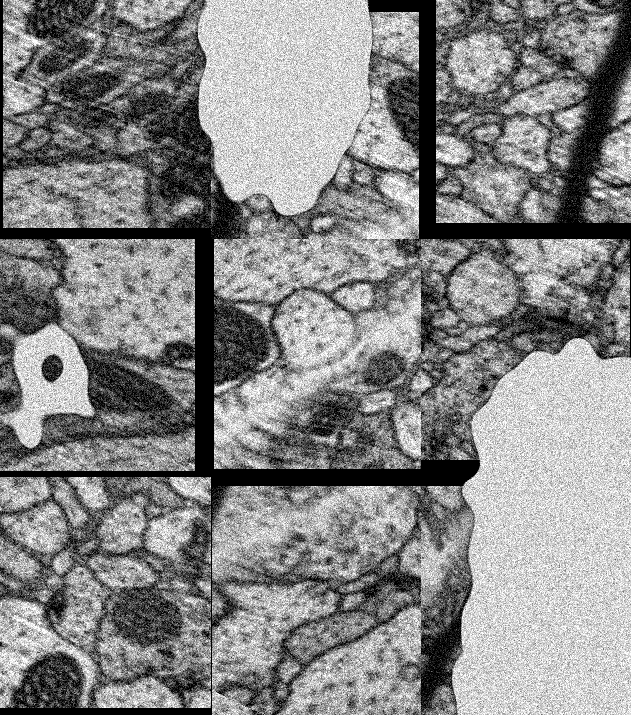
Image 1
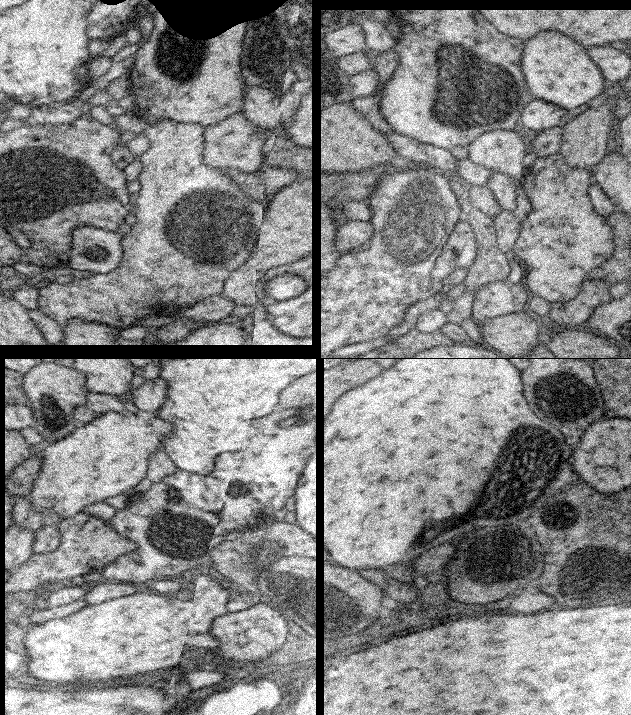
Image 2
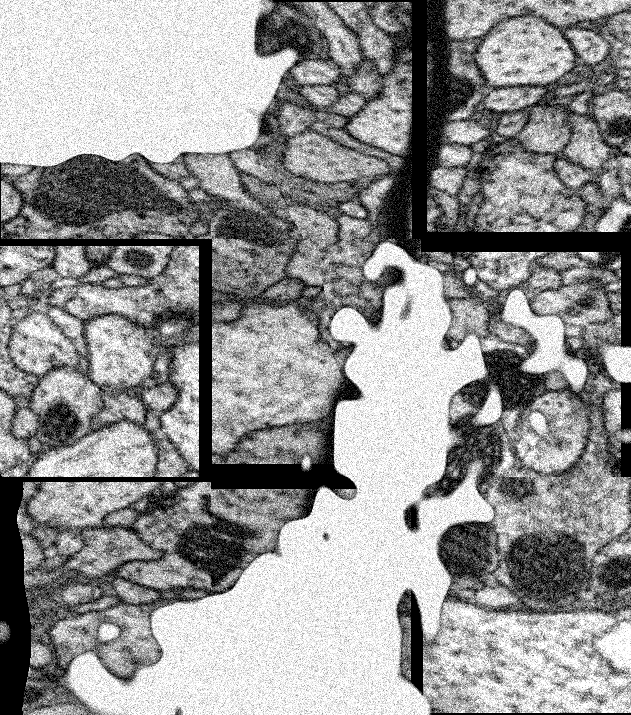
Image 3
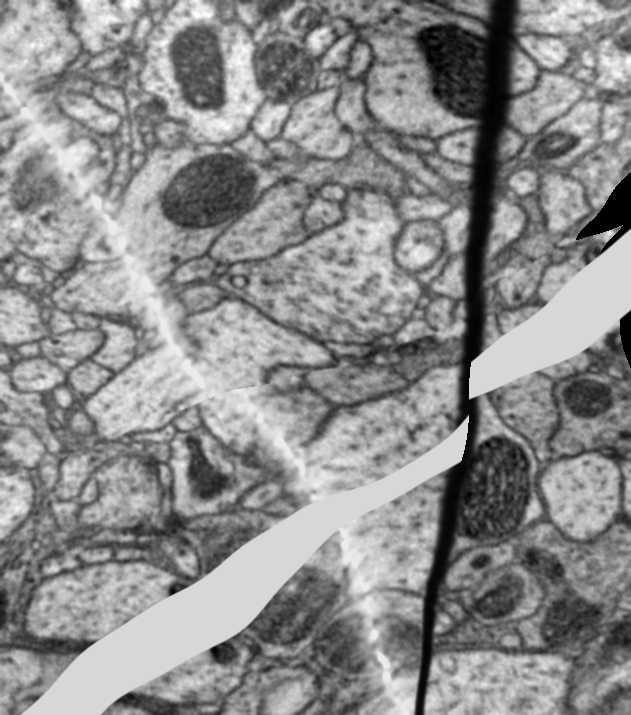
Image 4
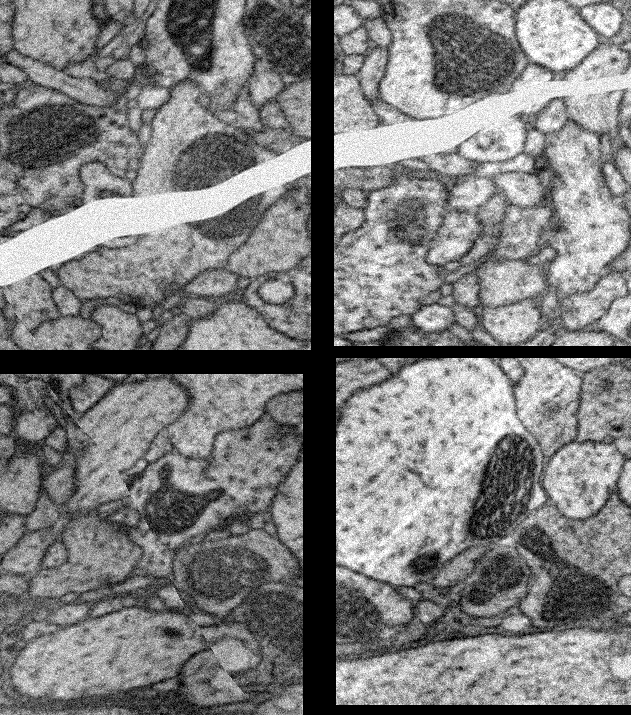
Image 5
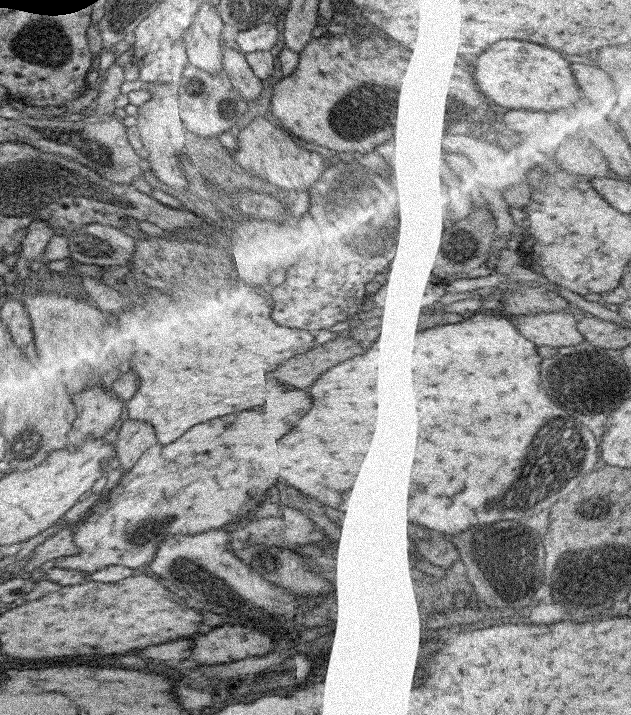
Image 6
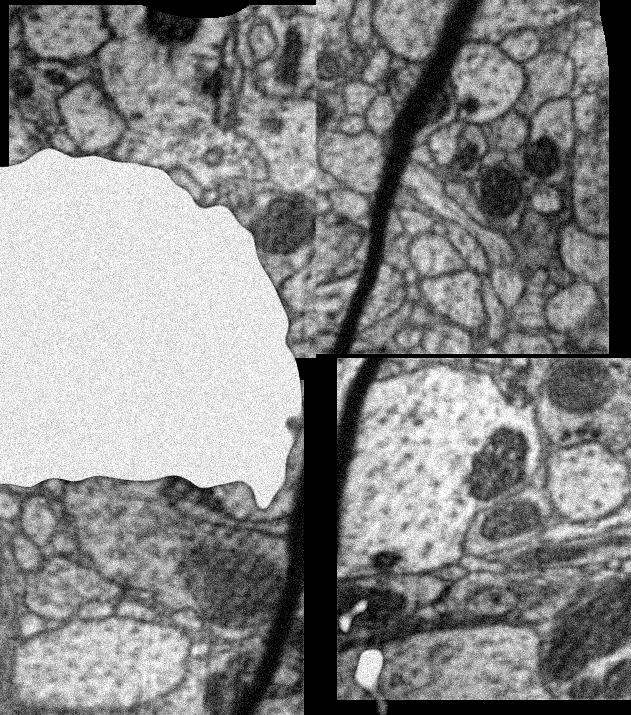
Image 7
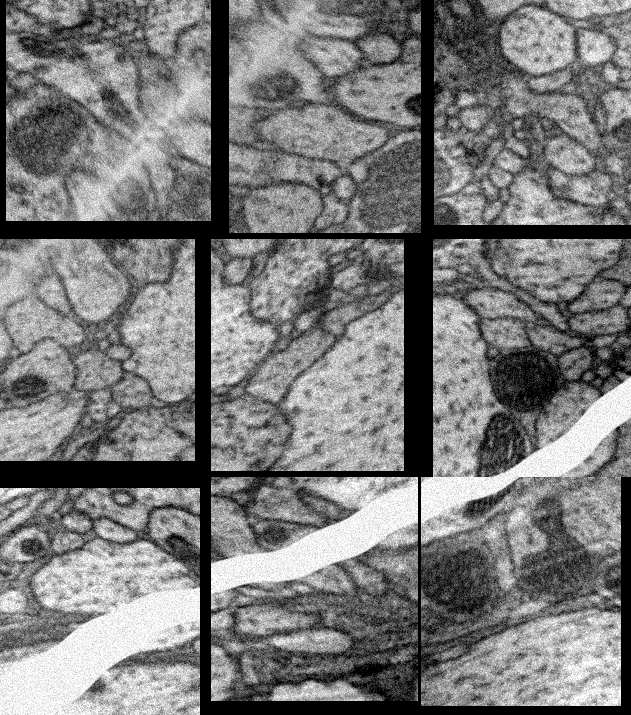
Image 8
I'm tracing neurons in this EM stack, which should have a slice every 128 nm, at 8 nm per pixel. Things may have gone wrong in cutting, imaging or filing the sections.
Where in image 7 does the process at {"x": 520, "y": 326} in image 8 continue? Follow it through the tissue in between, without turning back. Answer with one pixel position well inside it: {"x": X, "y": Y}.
{"x": 460, "y": 298}

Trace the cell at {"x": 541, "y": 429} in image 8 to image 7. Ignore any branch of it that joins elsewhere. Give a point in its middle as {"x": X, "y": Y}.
{"x": 589, "y": 481}

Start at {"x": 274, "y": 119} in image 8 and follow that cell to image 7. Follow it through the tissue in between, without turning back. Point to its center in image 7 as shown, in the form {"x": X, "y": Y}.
{"x": 359, "y": 161}

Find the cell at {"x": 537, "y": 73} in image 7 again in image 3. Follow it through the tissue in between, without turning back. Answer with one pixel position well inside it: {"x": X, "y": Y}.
{"x": 545, "y": 132}

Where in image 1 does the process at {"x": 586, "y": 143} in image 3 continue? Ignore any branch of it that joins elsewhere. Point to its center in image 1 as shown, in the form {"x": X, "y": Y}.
{"x": 419, "y": 436}

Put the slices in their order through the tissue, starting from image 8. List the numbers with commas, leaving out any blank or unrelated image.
8, 6, 3, 2, 5, 4, 1, 7

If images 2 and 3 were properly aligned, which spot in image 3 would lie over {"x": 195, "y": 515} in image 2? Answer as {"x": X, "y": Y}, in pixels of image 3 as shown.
{"x": 213, "y": 527}

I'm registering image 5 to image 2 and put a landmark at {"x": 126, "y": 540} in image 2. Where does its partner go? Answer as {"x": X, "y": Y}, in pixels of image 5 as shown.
{"x": 130, "y": 549}

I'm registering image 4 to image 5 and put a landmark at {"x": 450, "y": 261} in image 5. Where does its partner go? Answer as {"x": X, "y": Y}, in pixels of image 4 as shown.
{"x": 420, "y": 272}

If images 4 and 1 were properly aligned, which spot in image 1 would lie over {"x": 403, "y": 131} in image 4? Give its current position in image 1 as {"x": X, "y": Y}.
{"x": 369, "y": 171}

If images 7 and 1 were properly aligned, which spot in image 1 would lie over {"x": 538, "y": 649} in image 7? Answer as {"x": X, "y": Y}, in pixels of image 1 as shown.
{"x": 134, "y": 193}

